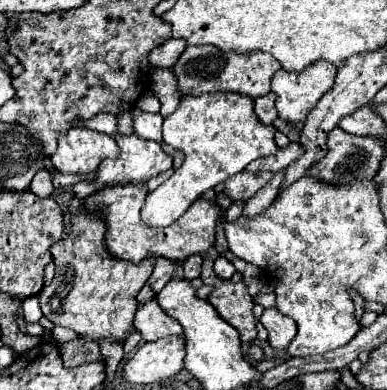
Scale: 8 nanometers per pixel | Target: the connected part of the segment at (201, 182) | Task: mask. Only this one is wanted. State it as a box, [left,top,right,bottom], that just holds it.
[142,93,278,227]

